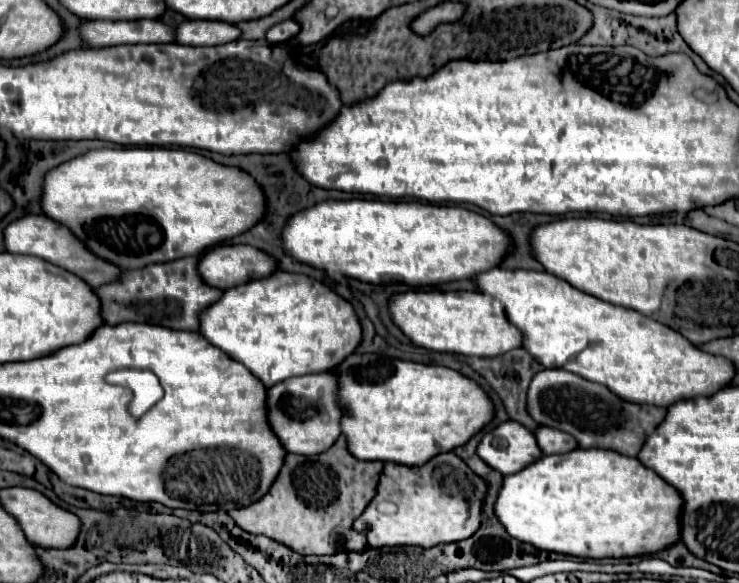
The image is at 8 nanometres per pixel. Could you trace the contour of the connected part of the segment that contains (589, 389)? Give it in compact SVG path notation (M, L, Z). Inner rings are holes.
M541 370L533 376L527 390L527 412L541 424L571 434L579 448L609 448L625 456L637 456L653 428L663 420L665 408L639 406L621 400L603 384L589 382L567 370ZM545 394L545 410L543 410Z

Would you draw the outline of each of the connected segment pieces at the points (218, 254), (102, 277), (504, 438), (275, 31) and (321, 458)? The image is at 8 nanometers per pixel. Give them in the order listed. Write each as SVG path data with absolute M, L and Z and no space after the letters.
M221 244L199 256L197 272L205 284L227 290L235 284L269 276L275 270L275 260L251 246Z
M23 216L15 222L11 222L9 226L5 226L3 230L3 246L7 252L11 254L29 254L29 256L37 256L41 260L47 260L75 276L79 276L81 280L85 280L91 288L107 284L111 280L115 280L119 276L119 268L93 256L63 224L57 224L55 220L47 218L47 216Z
M507 420L483 434L477 446L477 456L487 462L487 466L491 466L493 470L501 474L511 474L519 472L519 468L525 468L543 454L537 448L531 430L519 426L513 420Z
M283 20L283 22L277 22L271 28L267 28L265 38L271 44L279 44L279 42L293 38L297 32L299 32L299 24L295 24L295 20Z
M339 436L335 444L315 456L287 454L273 488L255 504L229 510L229 516L239 528L251 534L265 534L295 552L307 554L335 554L339 550L365 550L367 540L351 528L353 520L365 510L375 496L375 486L383 462L361 462L345 448L345 438Z

